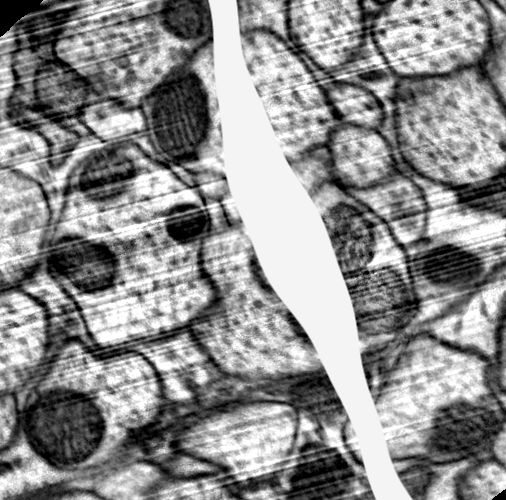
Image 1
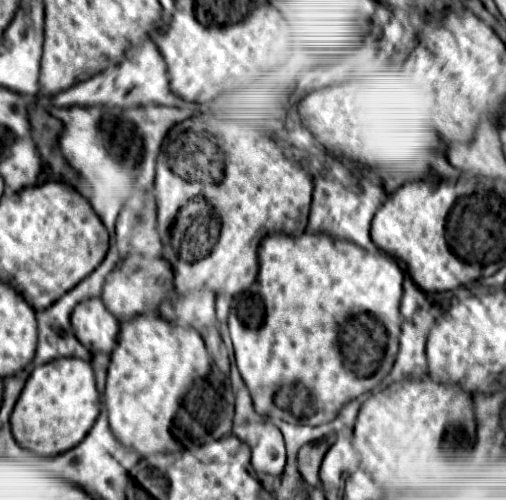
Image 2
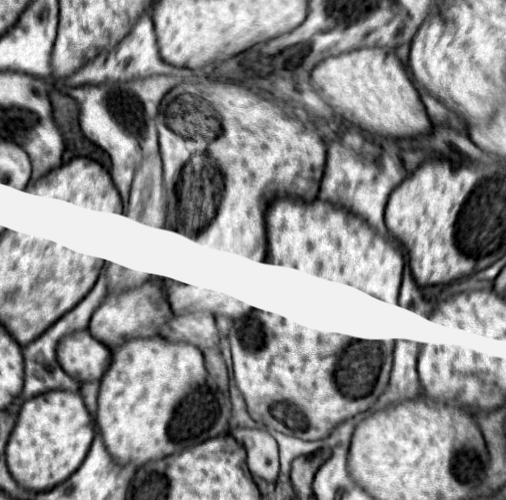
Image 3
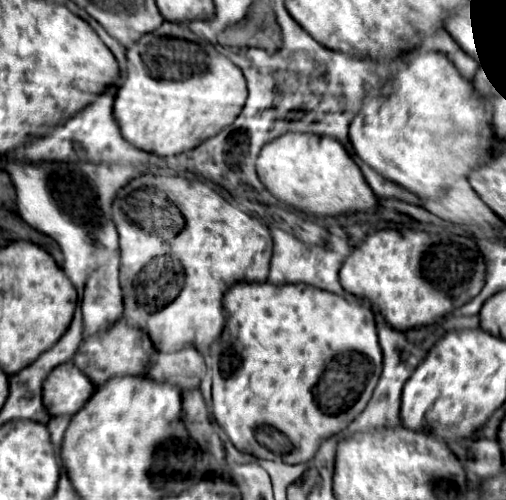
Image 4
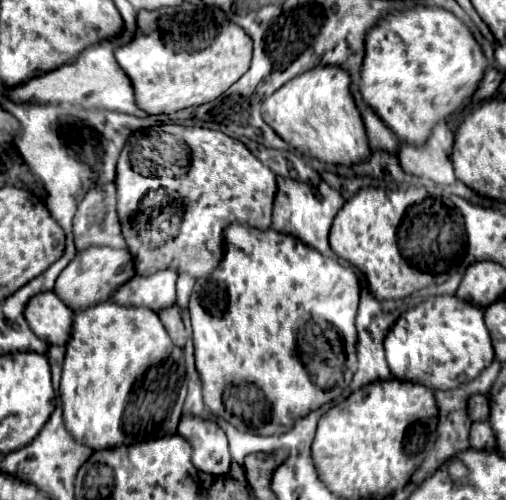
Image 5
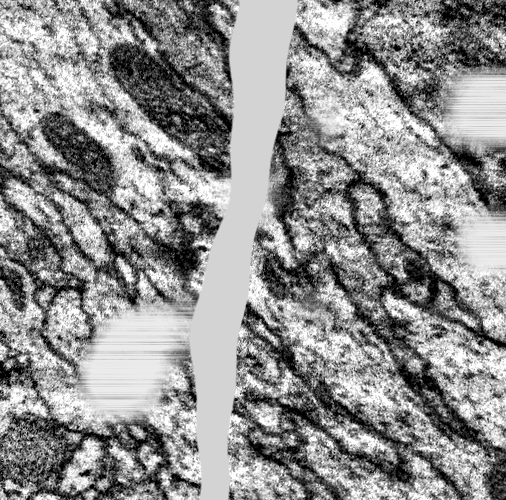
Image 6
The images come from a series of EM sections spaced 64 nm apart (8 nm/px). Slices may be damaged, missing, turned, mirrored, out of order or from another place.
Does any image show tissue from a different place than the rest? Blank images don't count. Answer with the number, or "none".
6

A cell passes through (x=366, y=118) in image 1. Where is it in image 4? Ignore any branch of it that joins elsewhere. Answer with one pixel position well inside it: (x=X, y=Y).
(x=67, y=392)

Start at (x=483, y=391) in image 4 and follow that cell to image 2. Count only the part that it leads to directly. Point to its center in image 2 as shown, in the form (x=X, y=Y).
(x=481, y=345)

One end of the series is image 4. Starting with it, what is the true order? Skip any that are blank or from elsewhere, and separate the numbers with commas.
4, 3, 2, 5, 1

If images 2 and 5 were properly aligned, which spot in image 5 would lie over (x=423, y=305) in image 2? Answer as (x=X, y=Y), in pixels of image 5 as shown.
(x=381, y=314)

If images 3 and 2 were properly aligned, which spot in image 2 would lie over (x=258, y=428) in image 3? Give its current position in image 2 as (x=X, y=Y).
(x=263, y=423)

